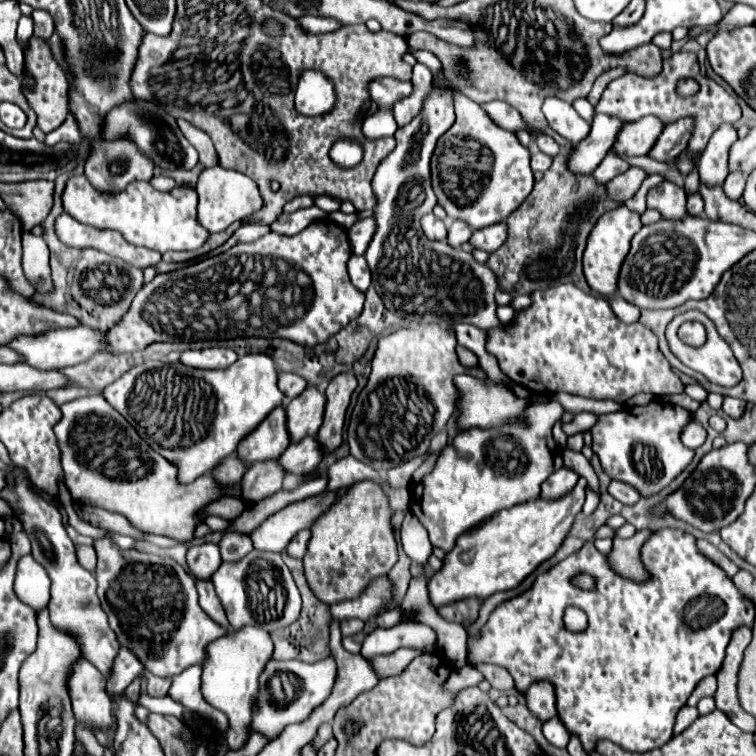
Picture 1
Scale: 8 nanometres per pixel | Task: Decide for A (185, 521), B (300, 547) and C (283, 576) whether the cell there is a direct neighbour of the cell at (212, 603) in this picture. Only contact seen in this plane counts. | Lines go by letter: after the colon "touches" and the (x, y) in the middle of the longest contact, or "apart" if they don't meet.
A: apart
B: apart
C: touches (220, 602)

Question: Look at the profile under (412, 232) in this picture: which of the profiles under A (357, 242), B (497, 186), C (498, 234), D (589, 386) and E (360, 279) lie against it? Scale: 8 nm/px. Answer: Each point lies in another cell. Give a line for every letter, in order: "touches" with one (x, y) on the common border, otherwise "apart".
A: touches (374, 233)
B: touches (435, 146)
C: touches (483, 250)
D: touches (498, 328)
E: touches (368, 268)

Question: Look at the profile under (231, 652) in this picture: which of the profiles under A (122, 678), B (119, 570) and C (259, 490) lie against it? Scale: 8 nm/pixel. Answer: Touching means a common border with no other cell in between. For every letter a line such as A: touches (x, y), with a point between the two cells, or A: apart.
A: apart
B: touches (211, 642)
C: apart

